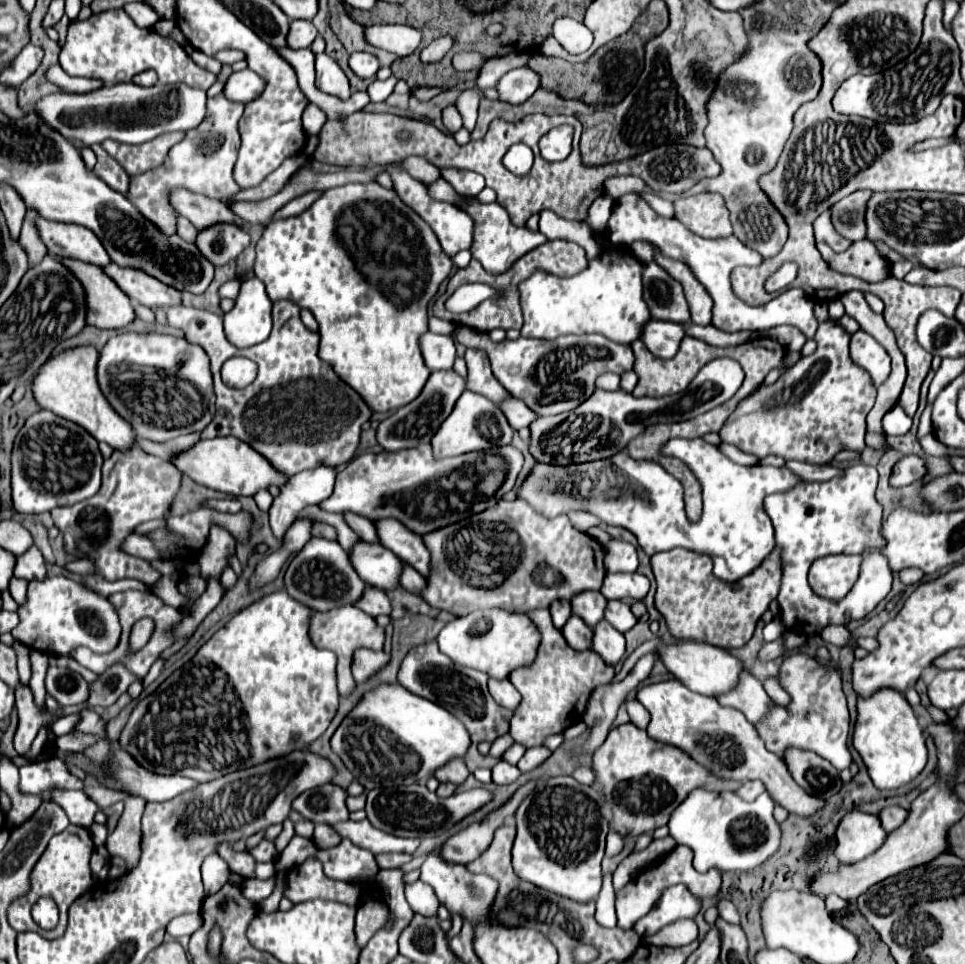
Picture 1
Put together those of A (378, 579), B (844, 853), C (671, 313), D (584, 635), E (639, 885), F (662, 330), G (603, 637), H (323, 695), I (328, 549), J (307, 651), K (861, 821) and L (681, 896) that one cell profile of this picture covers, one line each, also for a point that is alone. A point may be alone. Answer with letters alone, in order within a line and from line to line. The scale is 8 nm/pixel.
A
B K
C
D
E
F
G
H J
I
L

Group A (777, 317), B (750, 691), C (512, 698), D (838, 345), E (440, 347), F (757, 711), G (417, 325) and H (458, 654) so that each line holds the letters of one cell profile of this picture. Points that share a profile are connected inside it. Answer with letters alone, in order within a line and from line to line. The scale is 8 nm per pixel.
A
B F
C
D
E
G
H

